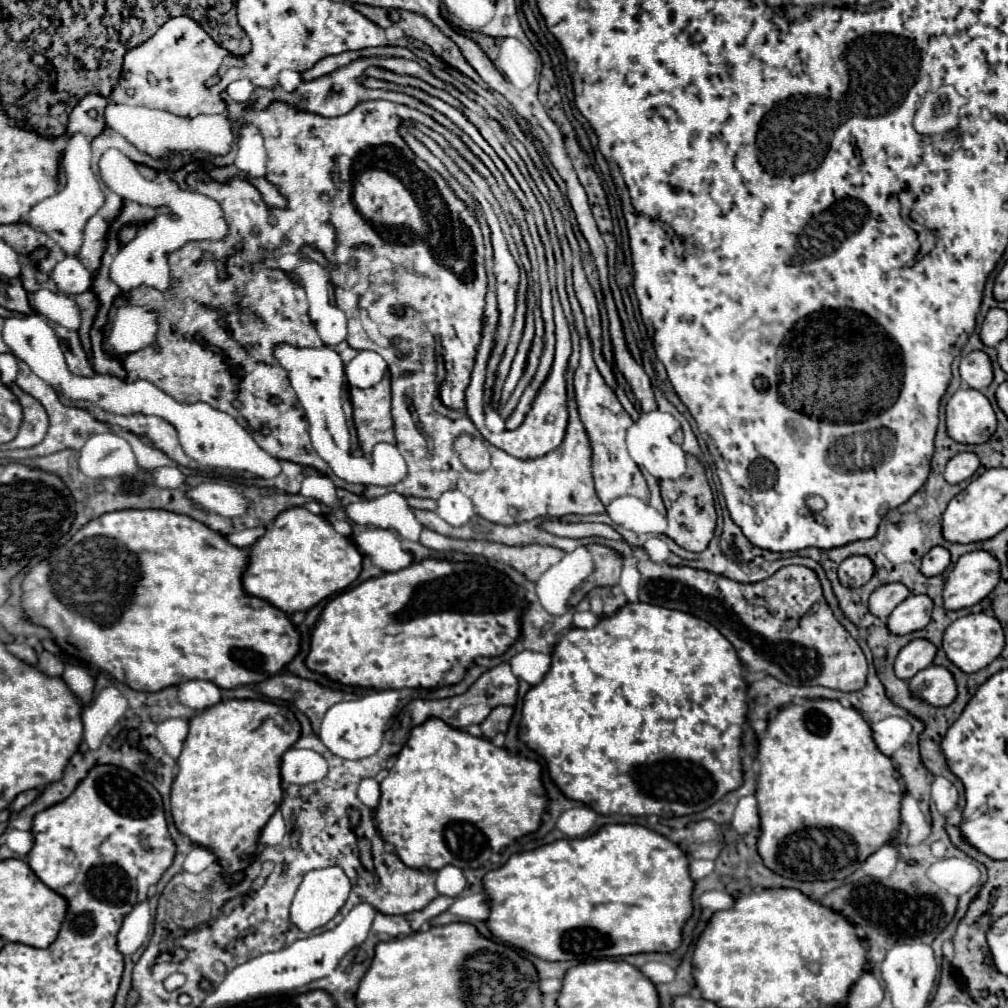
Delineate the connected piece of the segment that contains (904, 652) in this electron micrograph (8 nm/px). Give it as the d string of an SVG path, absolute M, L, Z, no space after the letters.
M915 638L905 648L901 648L899 656L895 658L895 674L903 680L913 678L919 670L933 664L937 654L937 646L927 638Z

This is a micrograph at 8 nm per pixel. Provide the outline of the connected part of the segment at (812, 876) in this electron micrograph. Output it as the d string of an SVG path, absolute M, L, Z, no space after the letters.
M823 698L791 704L769 720L757 748L757 760L761 764L755 792L761 816L757 846L765 866L775 874L801 882L843 880L873 852L893 840L901 824L901 800L905 790L891 758L877 748L871 726L857 710Z

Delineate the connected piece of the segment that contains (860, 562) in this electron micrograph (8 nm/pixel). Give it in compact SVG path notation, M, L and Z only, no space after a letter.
M851 556L839 566L839 580L843 586L861 588L875 574L875 564L869 556Z

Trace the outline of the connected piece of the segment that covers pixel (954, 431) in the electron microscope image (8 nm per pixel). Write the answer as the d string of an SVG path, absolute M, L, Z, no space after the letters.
M967 386L951 396L945 416L949 436L961 444L987 442L997 428L997 416L989 398Z

